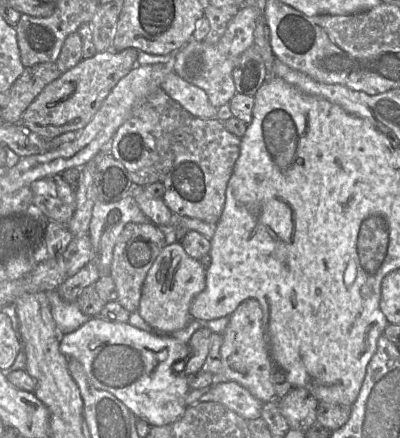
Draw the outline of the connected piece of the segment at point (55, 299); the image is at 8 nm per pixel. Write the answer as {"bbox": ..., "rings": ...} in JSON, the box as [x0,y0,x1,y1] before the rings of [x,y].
{"bbox":[46,291,91,336],"rings":[[[57,291],[46,292],[59,336],[75,332],[91,318],[83,314],[76,302],[61,299]]]}

